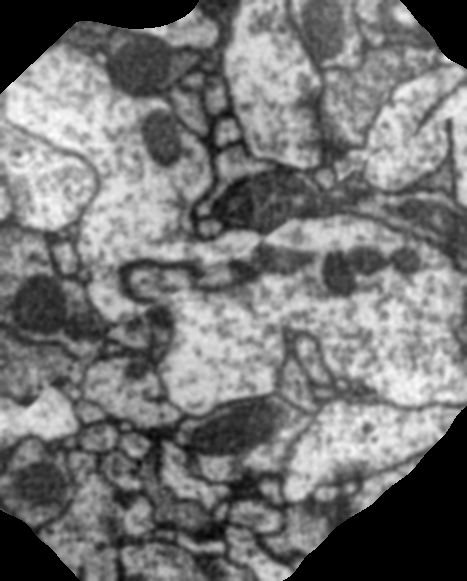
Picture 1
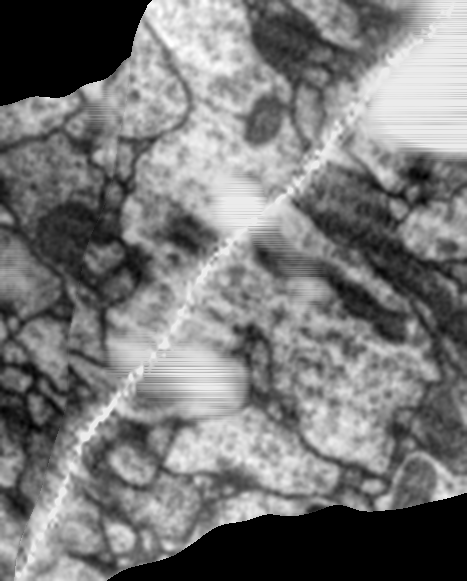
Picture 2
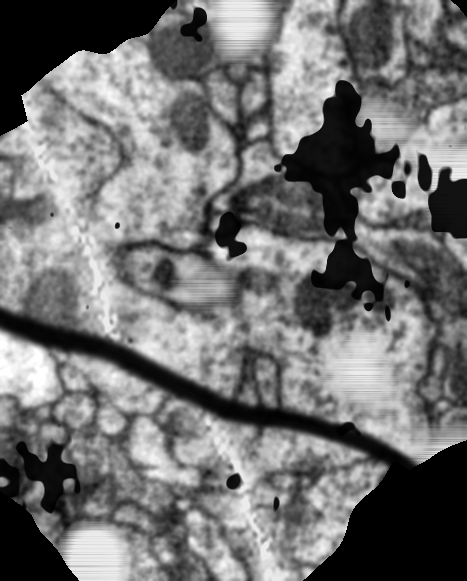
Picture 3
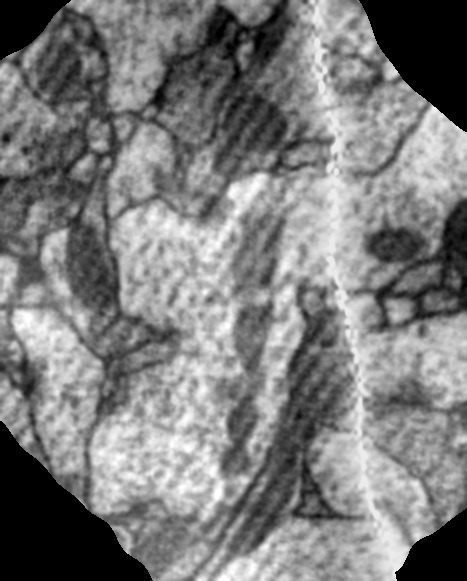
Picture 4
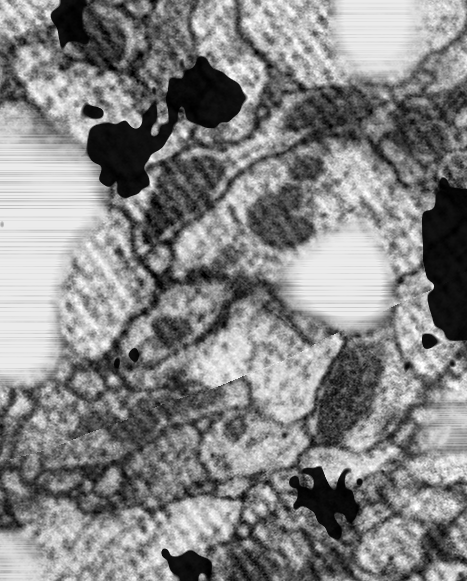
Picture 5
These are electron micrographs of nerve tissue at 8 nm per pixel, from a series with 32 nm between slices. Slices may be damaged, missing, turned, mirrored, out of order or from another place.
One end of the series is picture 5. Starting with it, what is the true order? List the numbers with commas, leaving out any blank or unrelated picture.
5, 3, 1, 4, 2

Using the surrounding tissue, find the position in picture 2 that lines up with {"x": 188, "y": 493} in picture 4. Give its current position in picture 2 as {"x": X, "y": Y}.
{"x": 402, "y": 380}

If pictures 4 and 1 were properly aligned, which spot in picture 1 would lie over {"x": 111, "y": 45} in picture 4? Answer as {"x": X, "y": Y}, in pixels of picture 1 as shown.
{"x": 9, "y": 436}

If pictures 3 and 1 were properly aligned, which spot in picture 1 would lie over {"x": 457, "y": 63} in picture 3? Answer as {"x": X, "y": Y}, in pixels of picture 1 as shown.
{"x": 412, "y": 42}

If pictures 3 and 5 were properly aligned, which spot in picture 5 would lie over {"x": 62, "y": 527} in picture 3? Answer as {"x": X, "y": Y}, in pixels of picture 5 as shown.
{"x": 341, "y": 568}

